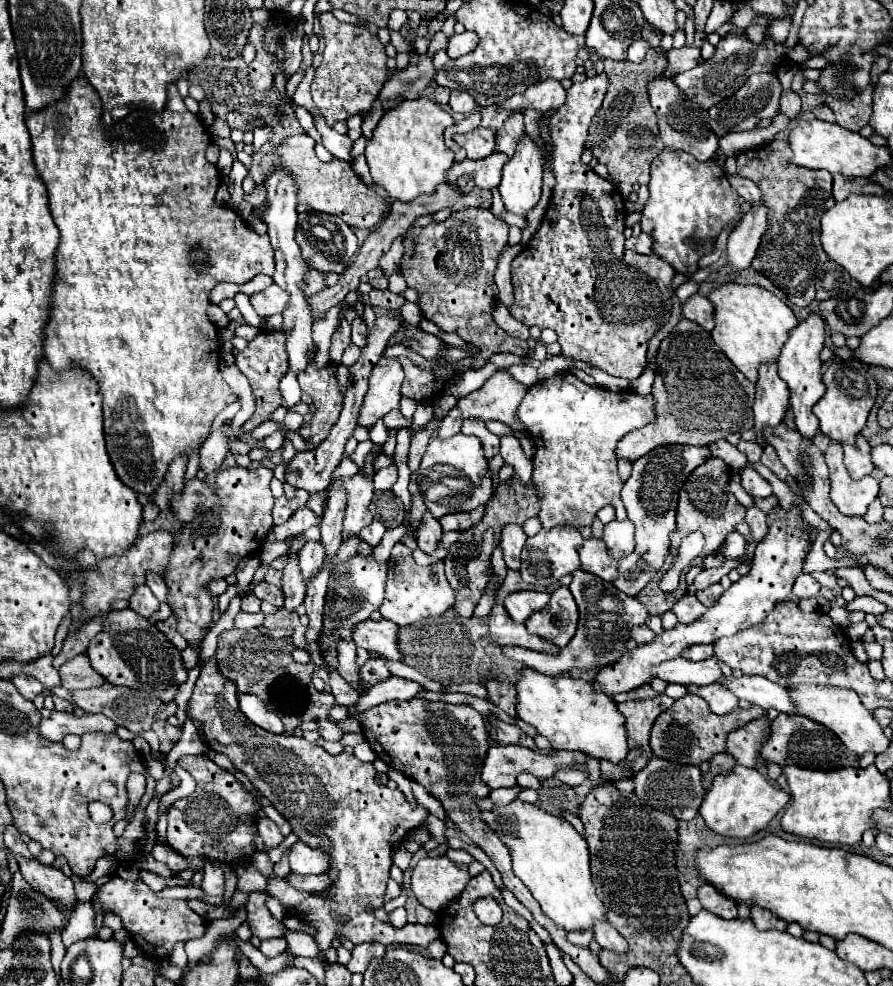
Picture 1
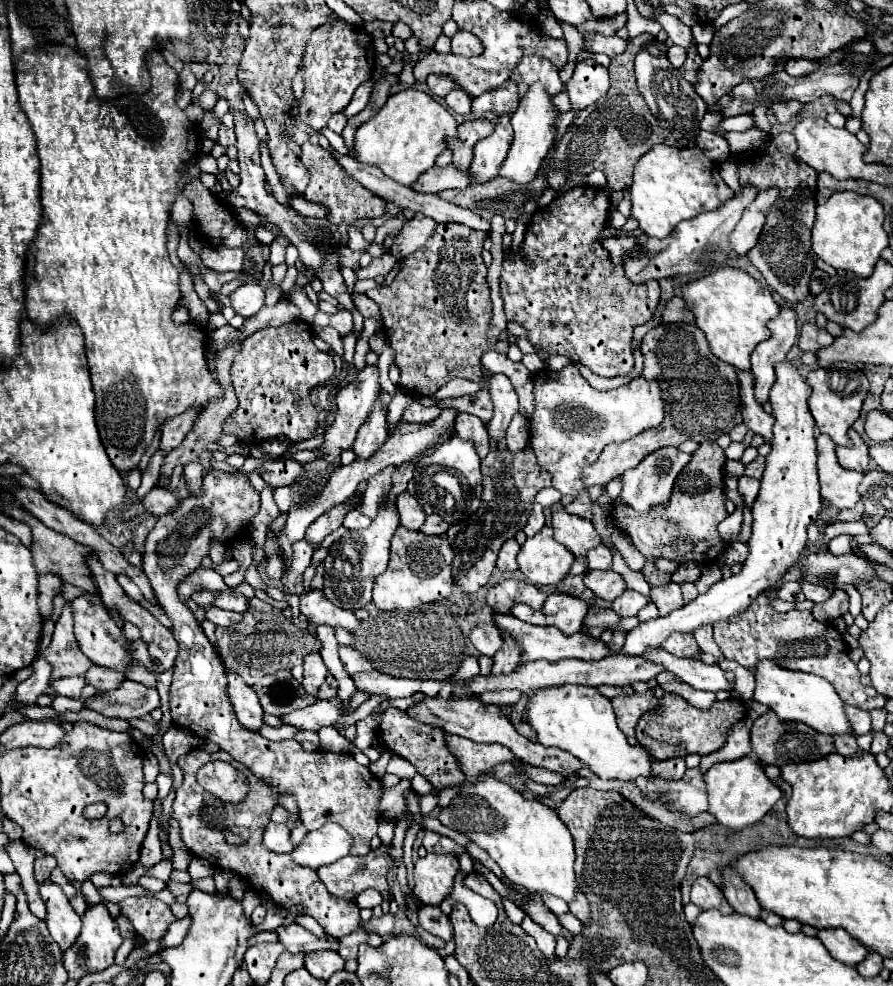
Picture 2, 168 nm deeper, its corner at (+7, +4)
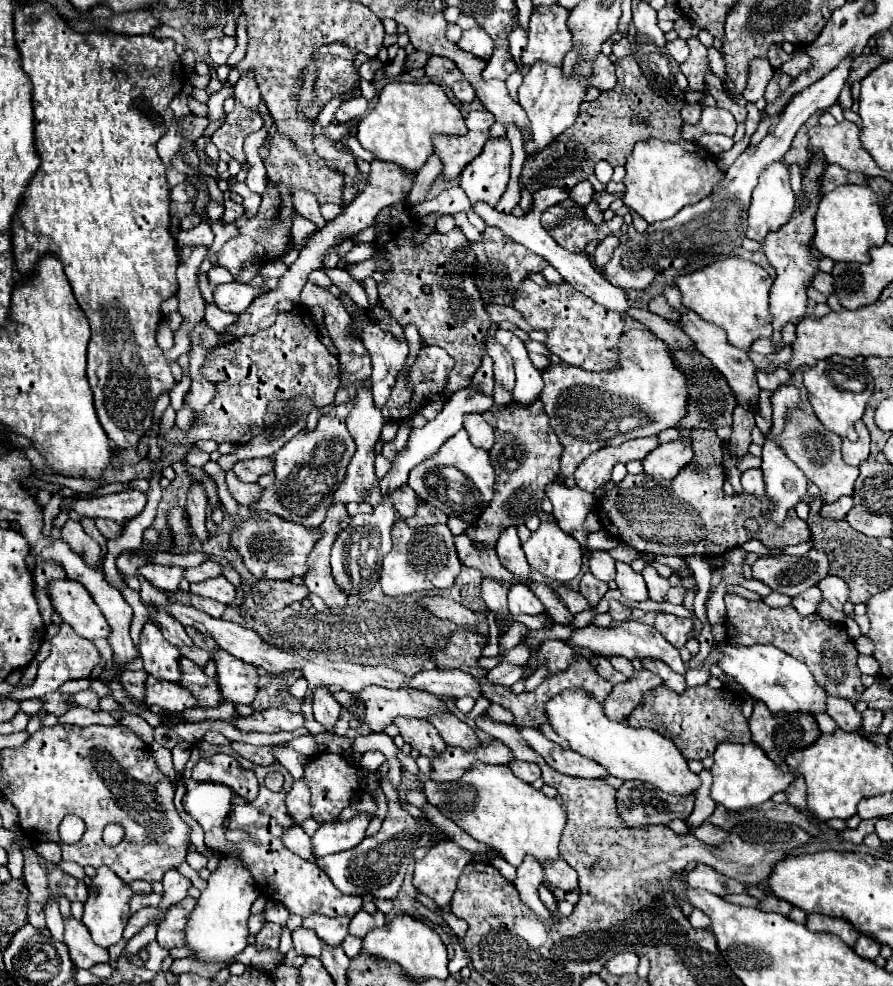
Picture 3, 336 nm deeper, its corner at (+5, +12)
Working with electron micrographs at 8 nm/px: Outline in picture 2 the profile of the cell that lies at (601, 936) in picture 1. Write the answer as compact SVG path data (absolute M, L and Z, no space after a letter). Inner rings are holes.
M578 892L578 900L574 900L574 904L568 904L570 912L582 922L582 924L590 924L590 904L586 900L584 894Z

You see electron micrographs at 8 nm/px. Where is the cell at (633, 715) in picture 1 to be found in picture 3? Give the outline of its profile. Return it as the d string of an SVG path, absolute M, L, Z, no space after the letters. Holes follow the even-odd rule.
M646 670L634 672L634 676L630 676L622 684L616 684L614 690L608 694L608 698L604 700L604 714L610 720L624 722L626 716L640 704L644 692L652 690L660 684L662 684L660 676L656 676L652 672L646 672Z

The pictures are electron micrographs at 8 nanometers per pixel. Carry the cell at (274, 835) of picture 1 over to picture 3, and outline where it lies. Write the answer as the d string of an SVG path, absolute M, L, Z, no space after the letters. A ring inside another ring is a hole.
M292 826L292 828L284 830L284 844L286 844L288 850L292 850L294 854L298 854L300 858L314 862L310 836L300 826Z

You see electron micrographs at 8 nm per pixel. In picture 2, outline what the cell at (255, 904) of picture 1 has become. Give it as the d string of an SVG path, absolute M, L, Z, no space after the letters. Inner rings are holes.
M298 924L280 926L280 928L276 928L276 934L288 952L316 952L316 950L328 950L328 948L336 950L338 948L336 938L320 940L312 932L308 932L306 928L302 928Z

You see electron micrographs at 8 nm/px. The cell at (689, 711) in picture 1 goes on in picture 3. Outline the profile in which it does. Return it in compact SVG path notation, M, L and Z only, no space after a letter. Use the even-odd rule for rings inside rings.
M708 684L686 688L682 694L676 694L666 686L658 686L644 694L642 704L626 718L626 722L634 728L652 728L670 738L686 760L702 760L712 756L720 742L750 742L750 732L740 710L740 702L730 690L712 690Z

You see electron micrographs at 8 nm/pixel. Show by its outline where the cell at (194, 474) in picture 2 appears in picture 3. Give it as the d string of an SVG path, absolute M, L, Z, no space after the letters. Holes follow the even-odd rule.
M196 484L190 492L188 492L188 502L186 502L186 514L188 514L188 522L194 530L194 534L200 540L206 540L206 494L200 488L200 484Z

